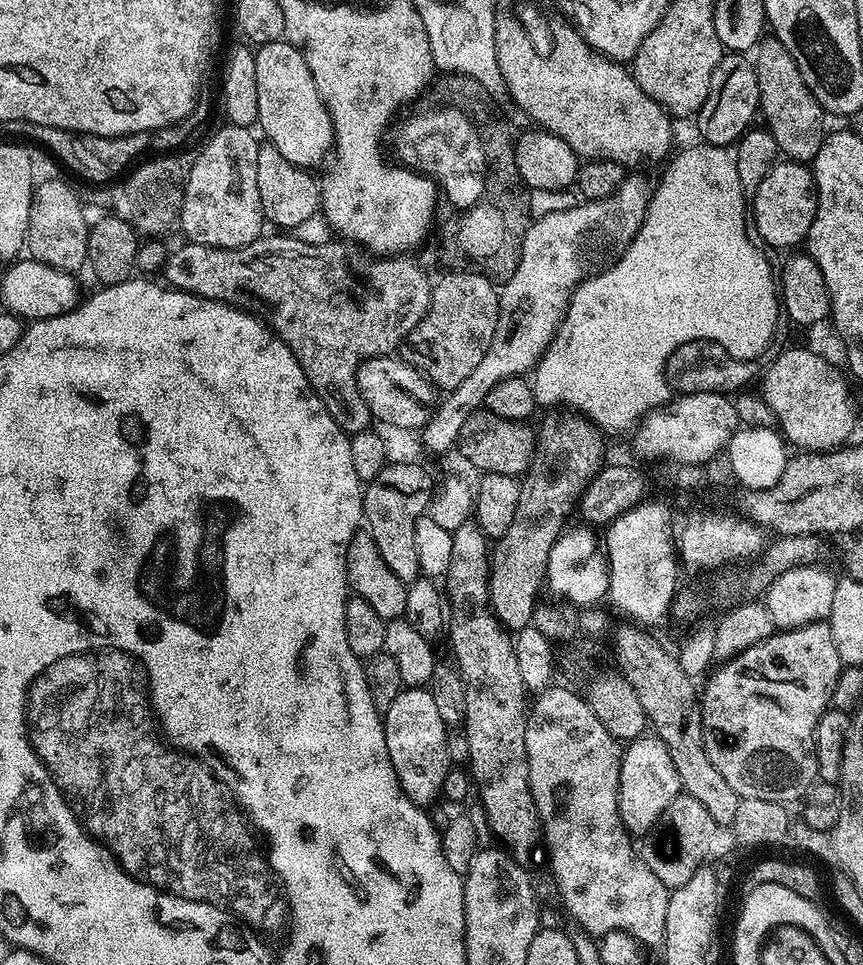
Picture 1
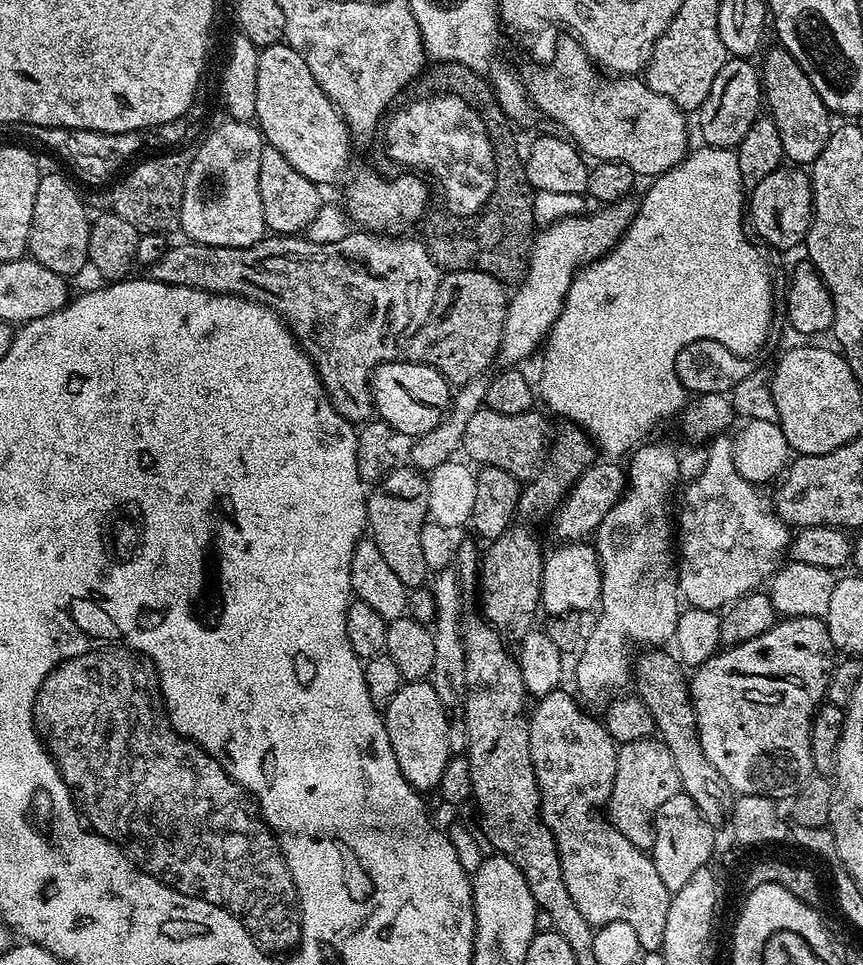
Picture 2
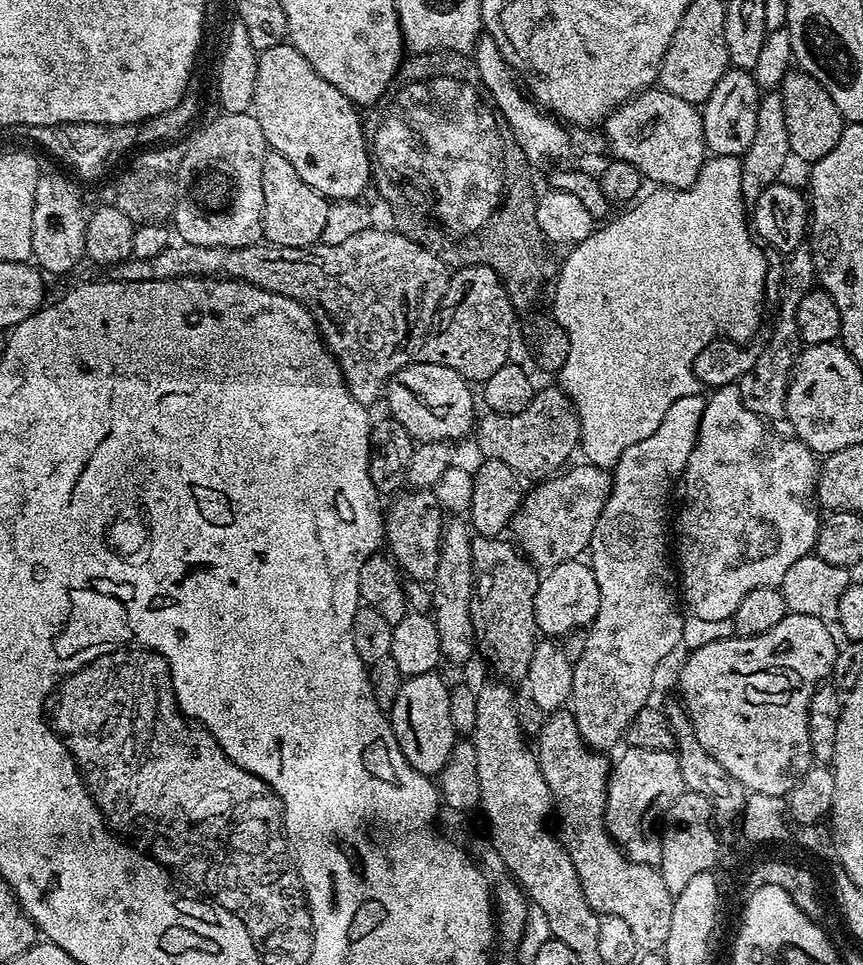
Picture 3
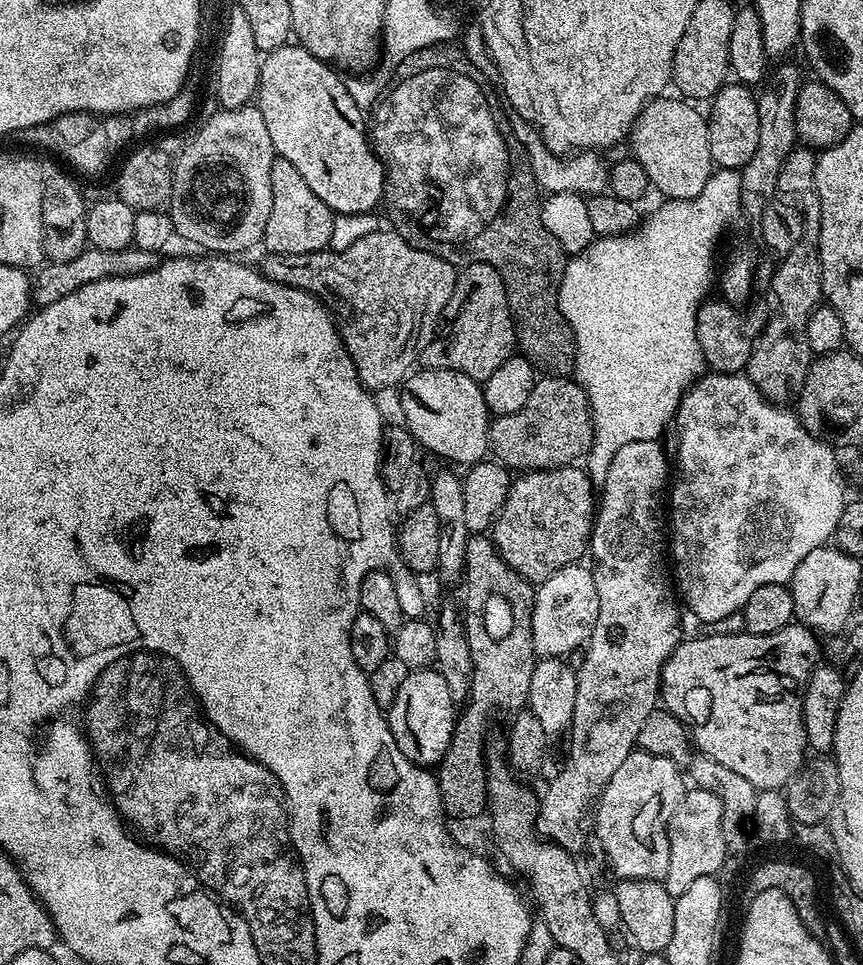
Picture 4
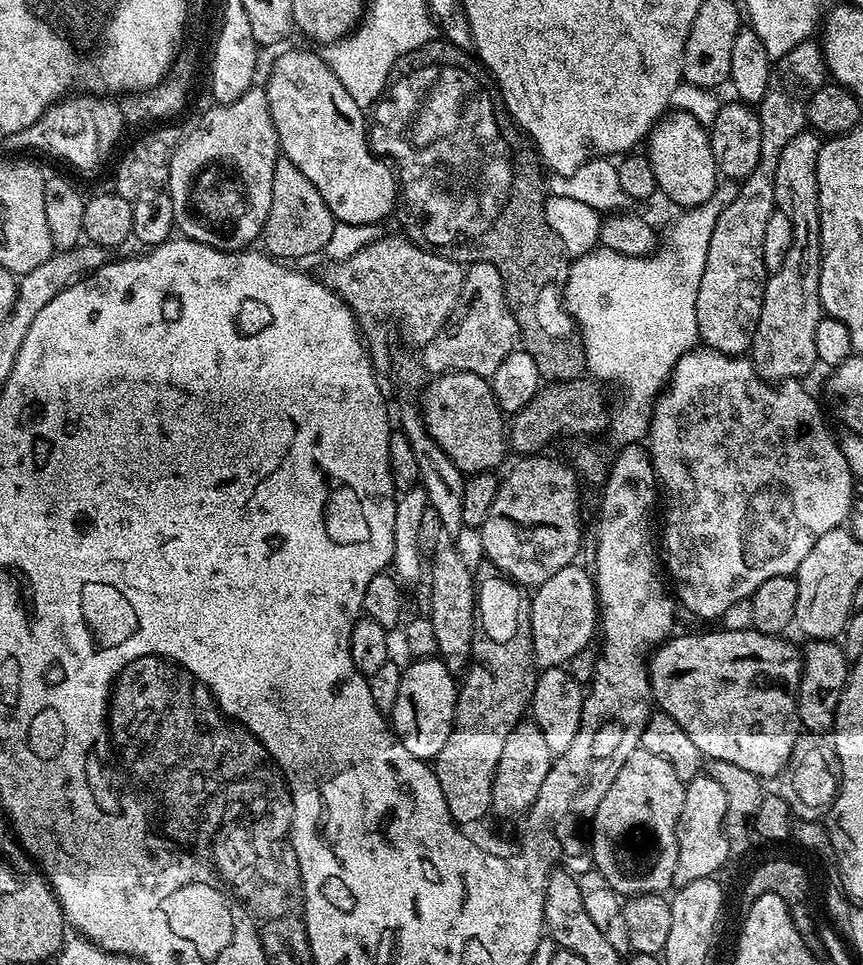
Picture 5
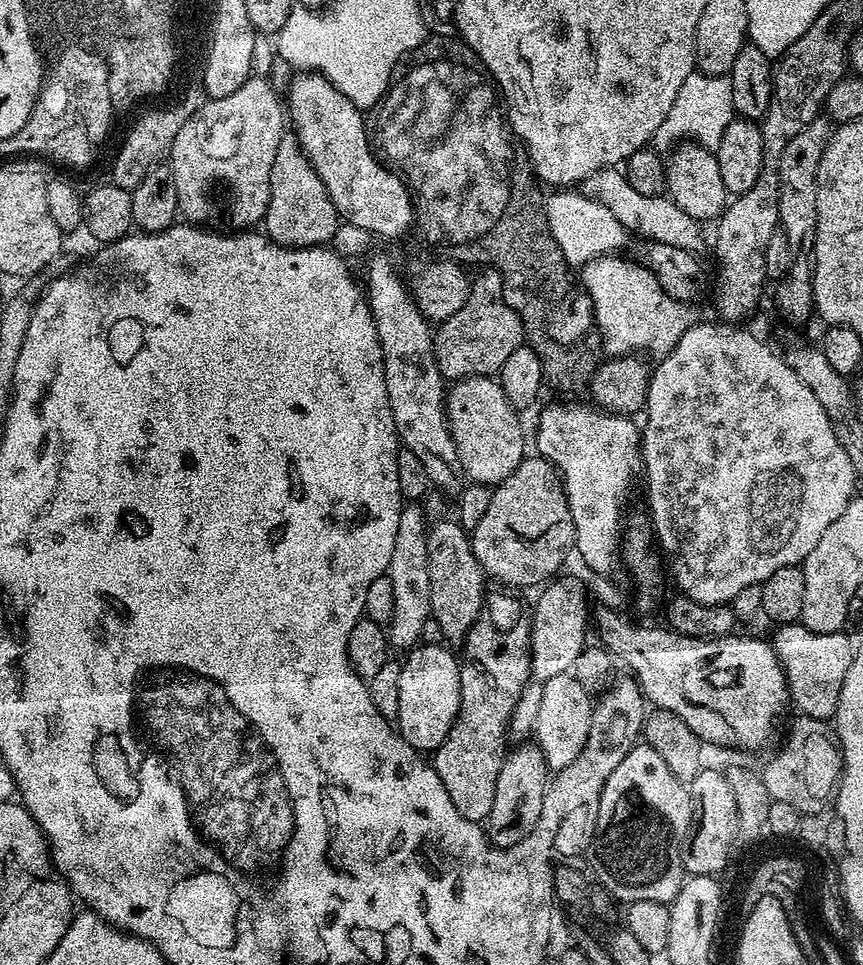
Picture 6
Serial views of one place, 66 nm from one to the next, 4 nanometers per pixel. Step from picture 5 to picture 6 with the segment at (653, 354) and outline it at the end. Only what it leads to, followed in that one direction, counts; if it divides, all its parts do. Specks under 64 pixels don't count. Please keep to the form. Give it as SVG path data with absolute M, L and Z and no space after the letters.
M613 254L610 256L599 256L589 264L583 265L579 269L579 283L592 304L592 315L594 317L594 328L598 333L599 343L608 351L609 357L627 356L629 354L645 354L653 352L656 358L663 357L686 334L686 330L692 327L694 317L687 303L683 300L675 300L662 290L656 275L650 269L635 259L623 260L623 255Z

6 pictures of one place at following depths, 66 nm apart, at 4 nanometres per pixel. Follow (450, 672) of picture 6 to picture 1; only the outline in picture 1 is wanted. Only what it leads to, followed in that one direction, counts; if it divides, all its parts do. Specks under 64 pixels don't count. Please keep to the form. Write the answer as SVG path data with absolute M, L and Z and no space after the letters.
M405 687L398 698L394 698L390 710L382 713L382 719L386 750L390 750L394 774L406 798L421 806L429 806L436 799L439 801L450 771L447 754L450 732L444 727L442 714L438 714L438 705L435 704L431 691L427 687Z

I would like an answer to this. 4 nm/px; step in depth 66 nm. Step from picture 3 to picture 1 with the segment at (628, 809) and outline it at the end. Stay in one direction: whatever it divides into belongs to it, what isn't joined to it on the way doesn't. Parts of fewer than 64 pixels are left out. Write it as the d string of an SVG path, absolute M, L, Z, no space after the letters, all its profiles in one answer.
M645 734L637 736L634 740L627 741L620 757L620 781L618 782L618 810L620 811L620 821L624 823L629 833L647 833L655 824L656 819L674 802L676 796L681 795L680 779L678 770L674 770L674 761L670 759L670 750L666 742L662 742L655 734Z

